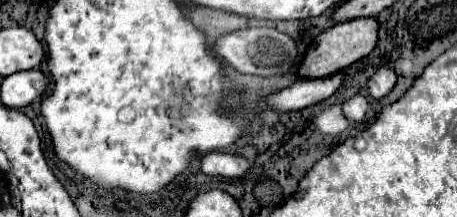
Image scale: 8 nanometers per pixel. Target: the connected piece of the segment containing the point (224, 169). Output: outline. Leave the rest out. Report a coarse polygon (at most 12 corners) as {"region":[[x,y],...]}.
{"region":[[206,152],[200,170],[210,176],[238,178],[250,168],[242,156]]}

